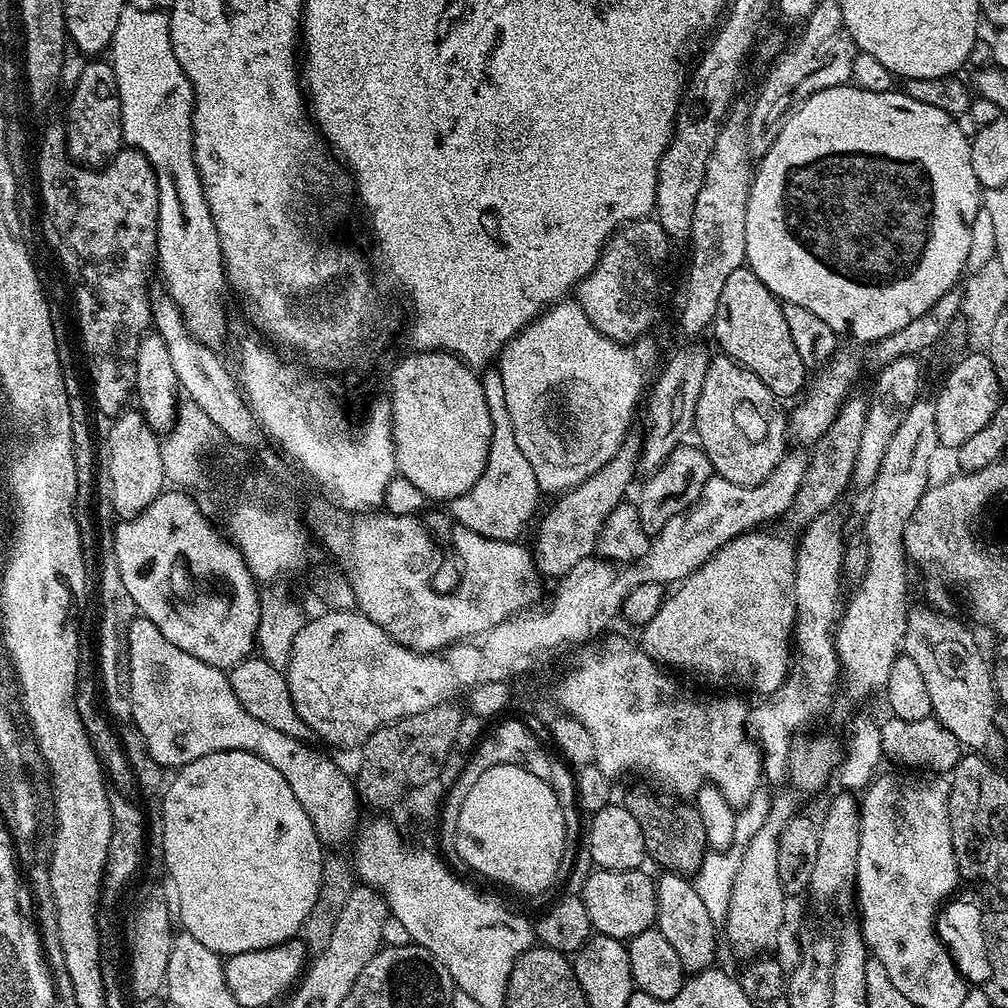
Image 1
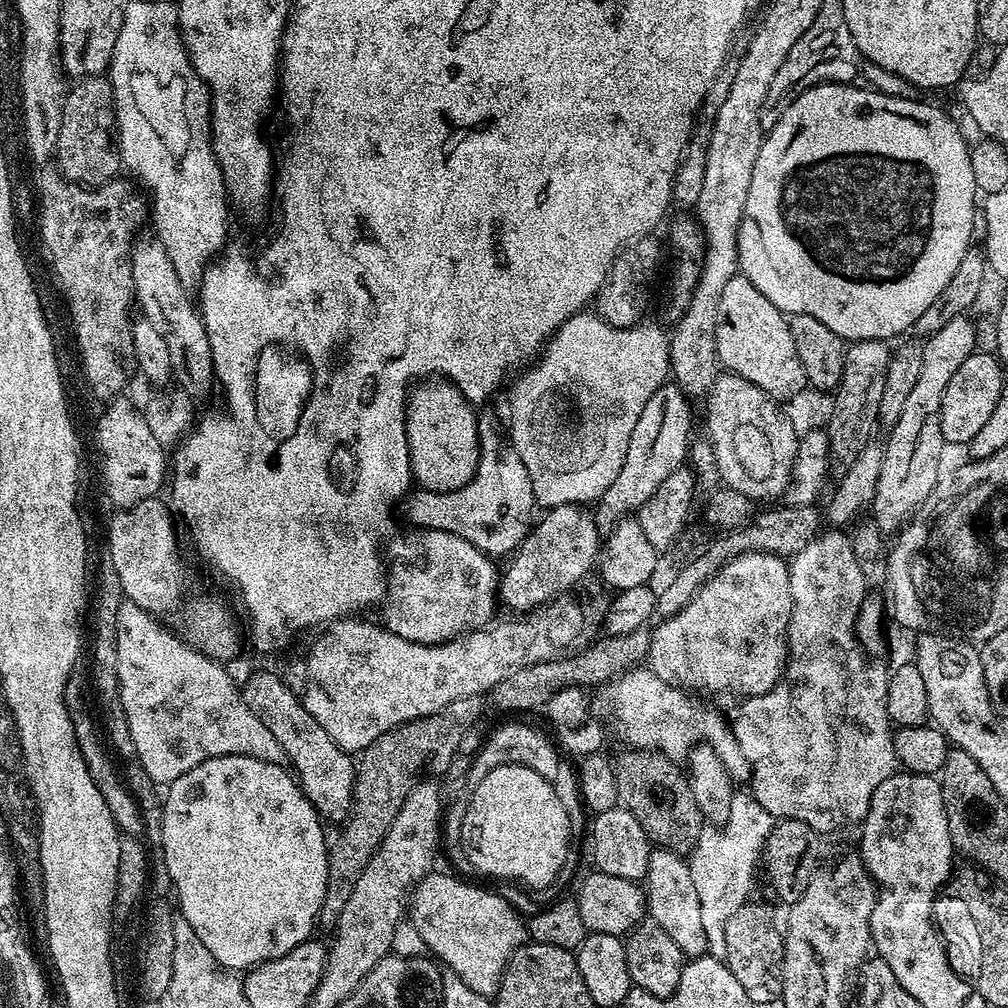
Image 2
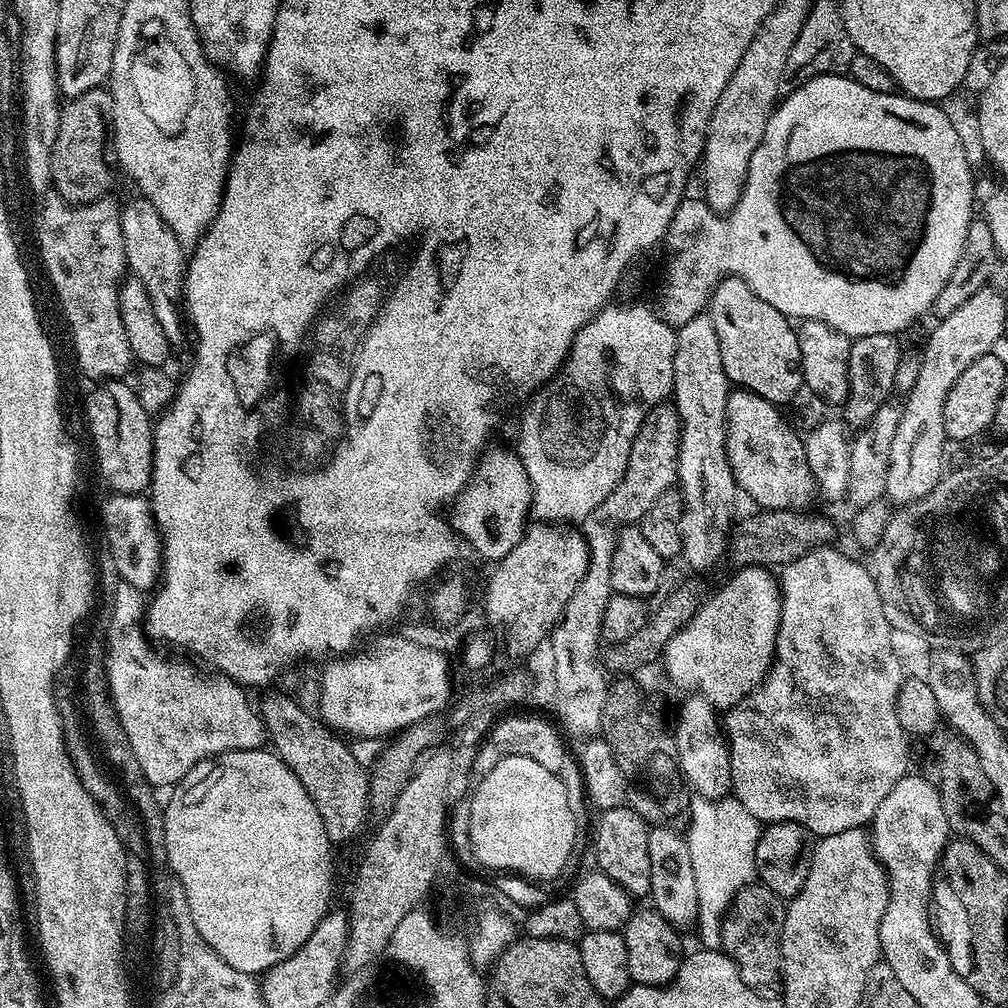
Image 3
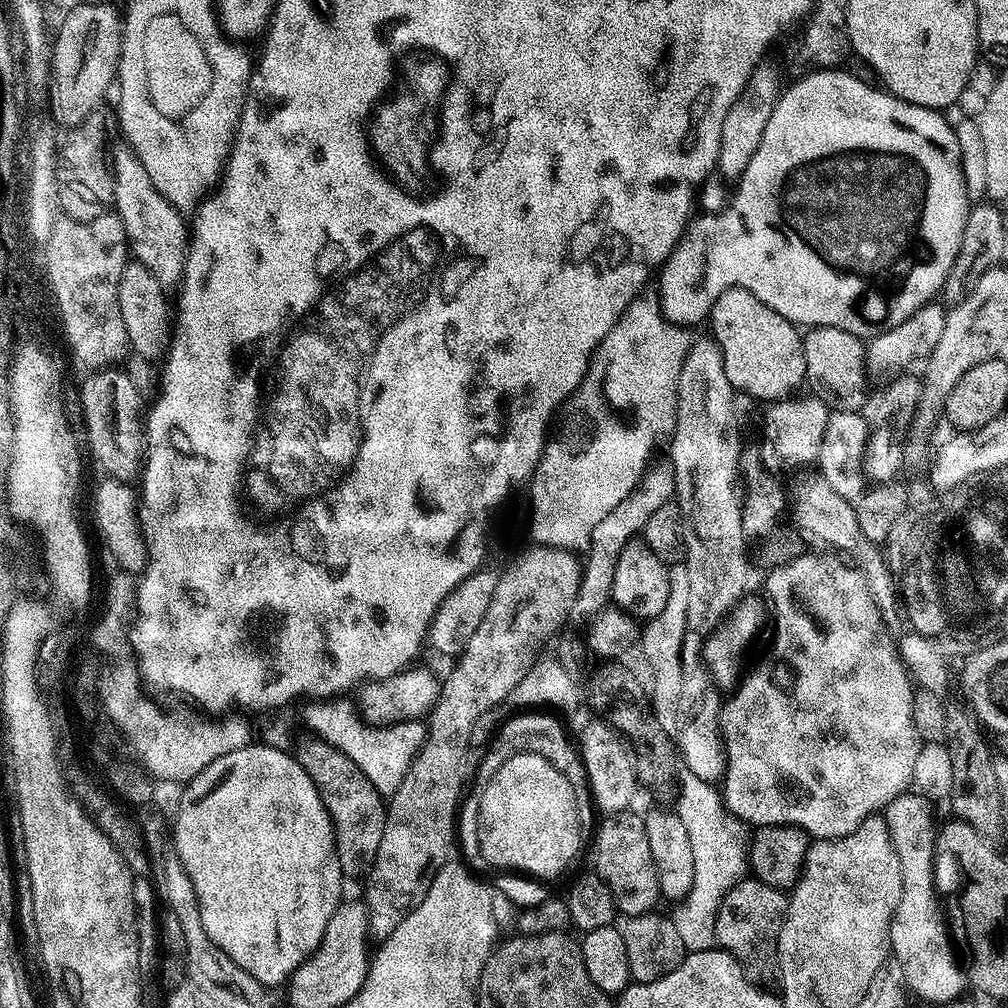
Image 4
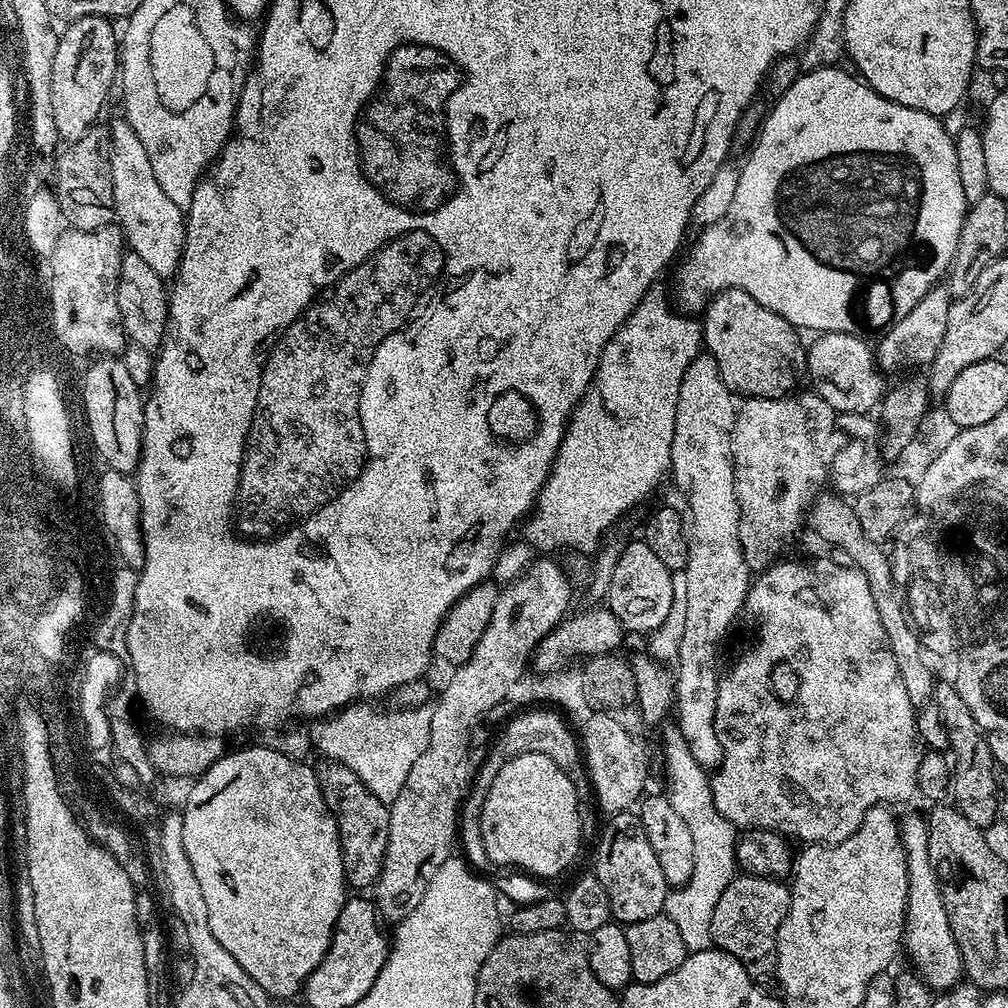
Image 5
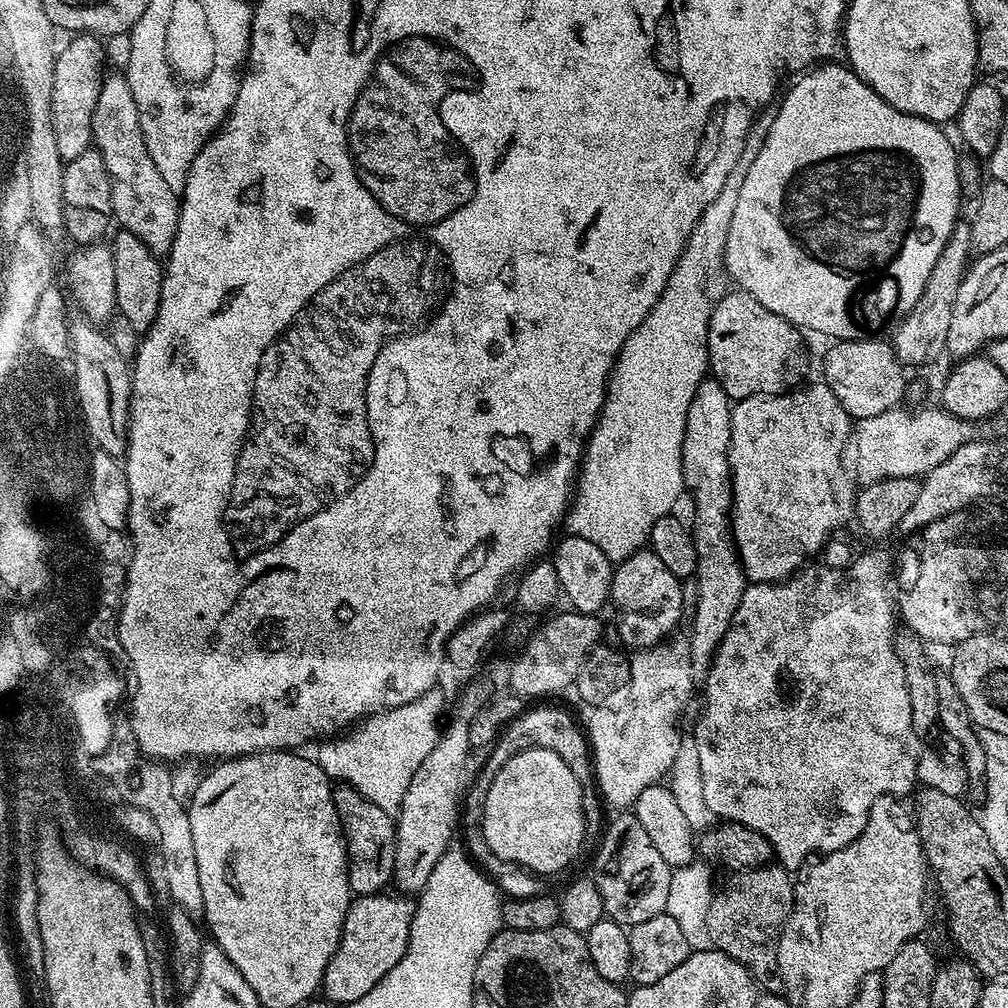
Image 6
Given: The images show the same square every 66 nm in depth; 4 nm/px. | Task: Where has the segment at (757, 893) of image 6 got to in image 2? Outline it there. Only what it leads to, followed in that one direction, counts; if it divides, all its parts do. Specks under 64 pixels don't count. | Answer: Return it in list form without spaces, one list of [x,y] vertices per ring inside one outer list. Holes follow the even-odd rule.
[[[751,903],[743,904],[726,922],[726,970],[738,978],[742,990],[754,1002],[774,1002],[784,995],[784,938],[781,929],[772,921],[772,912],[762,906],[754,908]]]

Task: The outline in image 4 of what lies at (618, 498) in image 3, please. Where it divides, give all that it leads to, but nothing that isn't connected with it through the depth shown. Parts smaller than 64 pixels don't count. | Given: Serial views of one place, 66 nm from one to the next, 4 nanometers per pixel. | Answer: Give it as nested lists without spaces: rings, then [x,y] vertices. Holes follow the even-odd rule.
[[[667,463],[657,468],[649,467],[637,481],[632,492],[626,494],[620,502],[596,526],[590,534],[590,546],[582,560],[578,598],[574,598],[572,616],[597,616],[602,609],[609,607],[614,586],[614,566],[618,566],[618,554],[622,554],[622,546],[633,538],[639,537],[646,526],[646,518],[654,515],[664,504],[669,503],[676,495],[676,483],[671,467]]]

